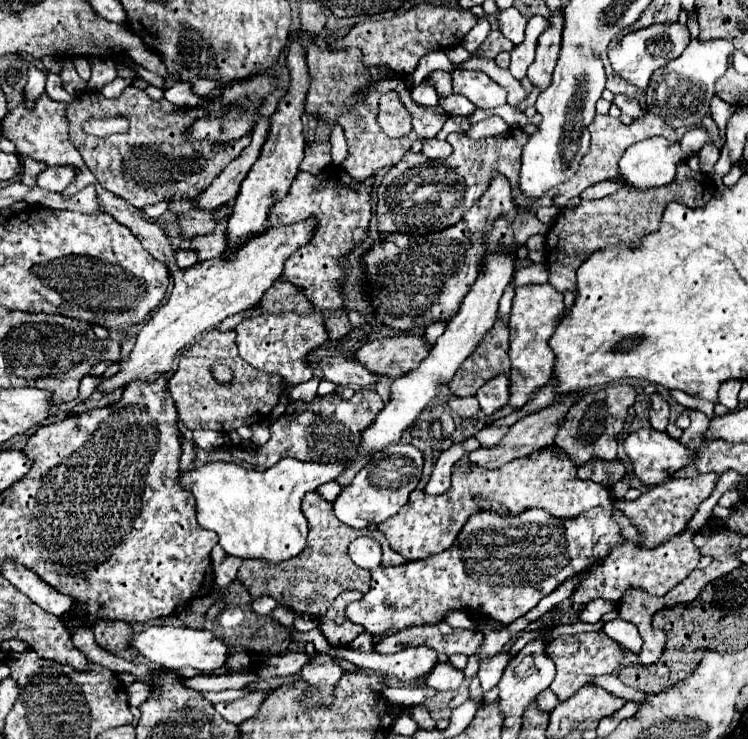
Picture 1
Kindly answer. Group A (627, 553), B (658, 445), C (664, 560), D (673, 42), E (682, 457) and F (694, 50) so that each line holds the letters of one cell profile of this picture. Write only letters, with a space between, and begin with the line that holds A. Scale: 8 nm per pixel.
A C
B E
D
F

